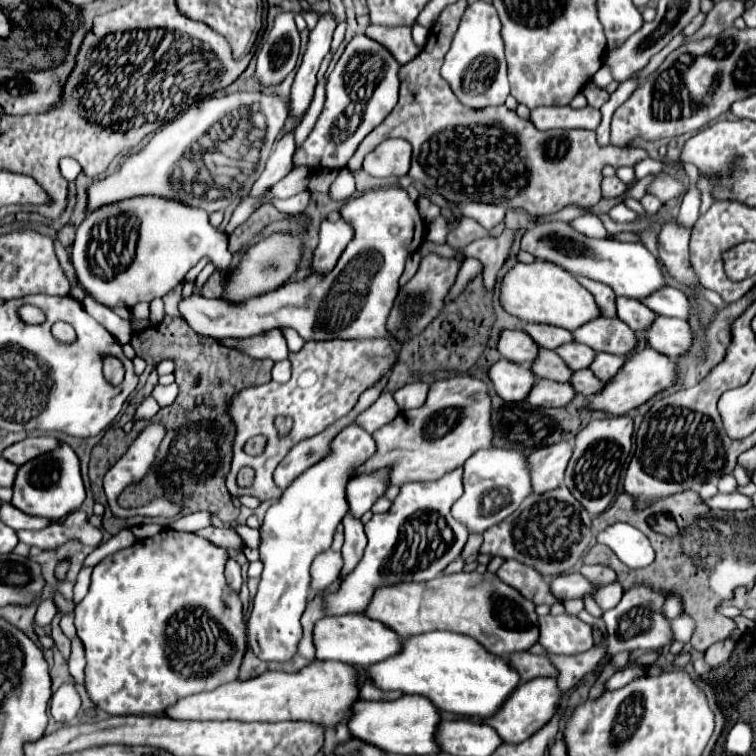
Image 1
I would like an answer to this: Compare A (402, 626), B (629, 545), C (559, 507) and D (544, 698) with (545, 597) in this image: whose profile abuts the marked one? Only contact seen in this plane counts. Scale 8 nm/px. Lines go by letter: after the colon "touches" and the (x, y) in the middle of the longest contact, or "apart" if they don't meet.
A: touches (515, 589)
B: apart
C: touches (526, 565)
D: apart

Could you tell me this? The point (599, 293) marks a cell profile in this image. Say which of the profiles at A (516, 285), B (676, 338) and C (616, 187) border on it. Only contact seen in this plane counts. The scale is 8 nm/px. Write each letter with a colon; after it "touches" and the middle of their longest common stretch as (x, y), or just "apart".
A: touches (591, 293)
B: apart
C: apart

